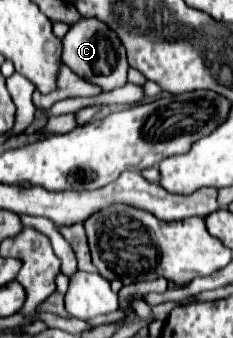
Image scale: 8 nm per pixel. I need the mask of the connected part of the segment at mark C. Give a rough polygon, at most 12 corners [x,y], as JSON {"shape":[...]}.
{"shape":[[81,18],[63,38],[63,64],[109,92],[127,82],[123,44]]}

